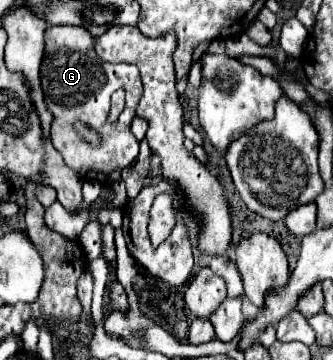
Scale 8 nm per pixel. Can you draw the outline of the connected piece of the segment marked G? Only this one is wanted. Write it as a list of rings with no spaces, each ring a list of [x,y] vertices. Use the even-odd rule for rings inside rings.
[[[49,26],[45,30],[45,54],[43,54],[39,74],[41,74],[41,90],[43,90],[43,96],[45,96],[45,106],[53,114],[53,122],[51,122],[51,142],[53,142],[53,146],[61,152],[65,164],[71,170],[75,170],[75,174],[79,174],[83,180],[97,180],[99,184],[109,186],[109,184],[113,184],[115,180],[121,178],[121,170],[127,168],[139,154],[139,142],[131,134],[131,120],[135,116],[135,104],[139,102],[139,98],[143,94],[143,84],[141,84],[139,70],[135,66],[125,64],[125,62],[111,64],[111,62],[99,60],[99,56],[93,50],[93,42],[95,42],[95,38],[89,32],[85,32],[85,28],[79,28],[79,26]],[[119,88],[125,90],[125,108],[119,114],[117,122],[109,122],[109,98]],[[75,122],[83,122],[83,124],[91,126],[93,130],[97,130],[97,134],[101,136],[101,144],[93,146],[91,142],[83,140],[75,130]]]

